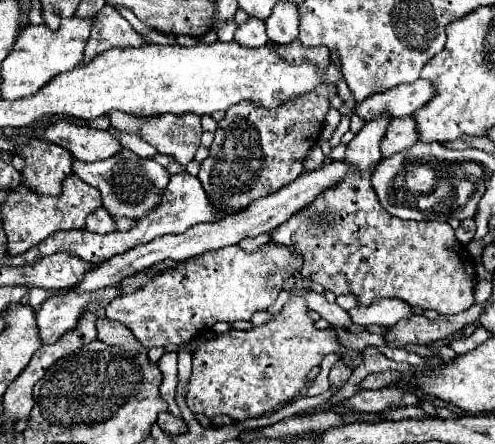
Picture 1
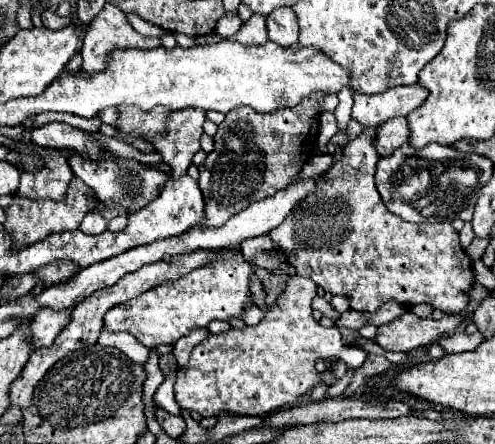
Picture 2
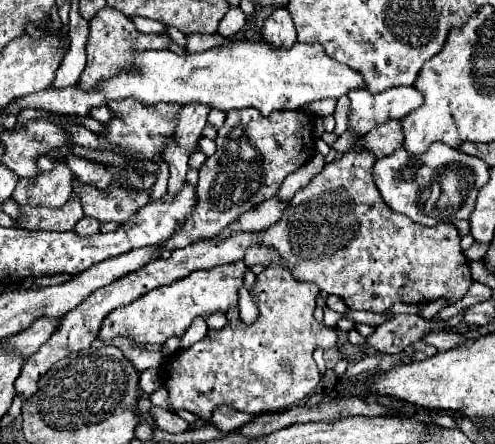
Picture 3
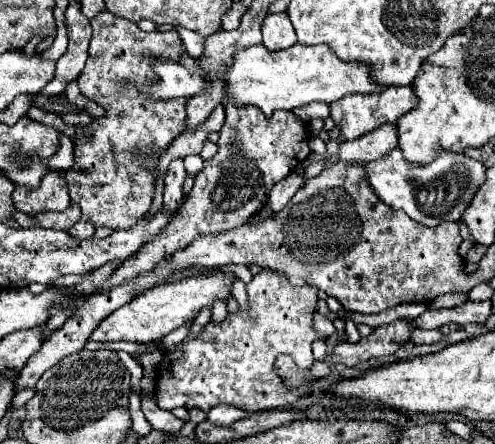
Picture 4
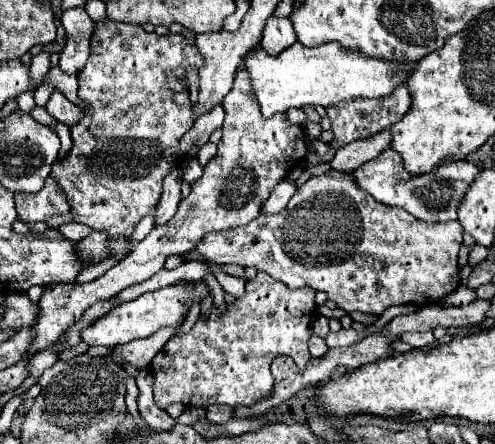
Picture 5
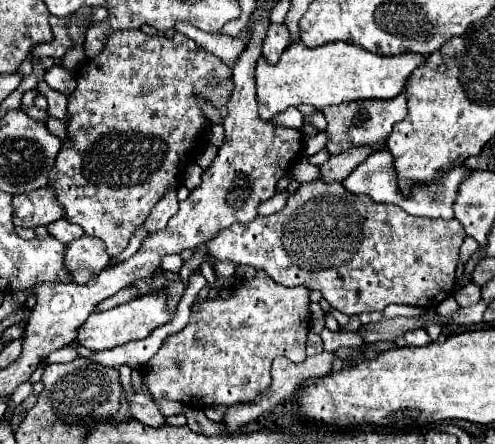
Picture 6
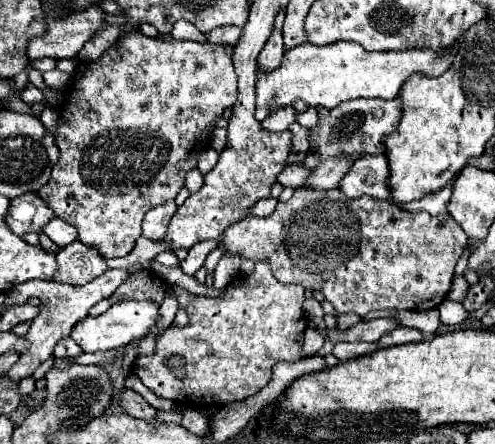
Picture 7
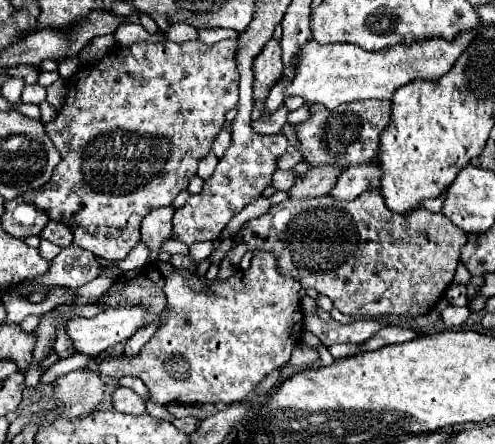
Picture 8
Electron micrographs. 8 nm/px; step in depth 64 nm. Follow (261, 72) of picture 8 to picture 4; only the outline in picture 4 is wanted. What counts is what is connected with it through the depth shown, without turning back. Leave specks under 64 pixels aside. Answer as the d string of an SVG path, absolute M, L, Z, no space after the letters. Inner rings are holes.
M286 12L280 14L268 14L264 24L262 24L262 36L264 36L264 46L270 52L284 50L292 44L296 44L296 32L292 28L292 22L288 20Z

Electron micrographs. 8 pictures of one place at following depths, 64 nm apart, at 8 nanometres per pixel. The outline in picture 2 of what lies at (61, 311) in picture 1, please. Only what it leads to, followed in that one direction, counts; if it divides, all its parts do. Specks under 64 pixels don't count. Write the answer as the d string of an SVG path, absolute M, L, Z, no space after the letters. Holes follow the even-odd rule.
M50 308L40 310L34 316L34 320L30 322L28 340L32 342L32 350L38 350L42 346L52 344L52 340L56 338L56 334L68 324L70 312L72 312L72 308L70 310L60 310L60 312L54 312Z

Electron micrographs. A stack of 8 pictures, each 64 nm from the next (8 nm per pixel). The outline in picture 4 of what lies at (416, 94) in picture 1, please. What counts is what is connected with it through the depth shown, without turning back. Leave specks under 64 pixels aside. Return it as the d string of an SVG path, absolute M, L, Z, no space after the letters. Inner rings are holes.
M390 86L380 96L346 96L344 100L336 100L336 104L330 104L330 116L340 130L342 140L356 140L382 124L396 124L400 116L410 112L418 104L418 98L414 96L410 86Z

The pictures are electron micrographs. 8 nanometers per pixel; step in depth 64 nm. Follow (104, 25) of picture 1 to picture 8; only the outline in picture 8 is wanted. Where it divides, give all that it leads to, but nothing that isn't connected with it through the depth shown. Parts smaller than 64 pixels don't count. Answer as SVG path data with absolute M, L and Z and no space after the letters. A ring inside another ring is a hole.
M198 40L194 42L138 42L132 44L128 48L118 48L114 50L110 56L104 56L102 60L98 60L92 66L82 66L74 76L70 76L68 84L70 84L70 94L68 94L68 102L64 102L62 110L58 112L58 116L54 120L50 120L46 124L46 134L50 136L50 140L54 142L54 146L58 148L62 162L56 166L52 178L40 186L38 190L28 190L24 192L24 200L38 206L42 212L48 214L50 220L62 222L66 224L72 234L74 234L74 244L80 248L90 250L96 258L104 258L104 260L124 260L128 256L128 252L140 242L140 222L144 220L144 216L154 210L154 208L162 208L162 206L170 206L172 200L188 188L190 178L196 174L198 170L198 162L212 150L212 142L216 138L216 134L224 128L226 122L226 112L232 110L238 104L238 68L236 68L236 50L238 50L238 40L222 40L216 42L212 46L206 46Z

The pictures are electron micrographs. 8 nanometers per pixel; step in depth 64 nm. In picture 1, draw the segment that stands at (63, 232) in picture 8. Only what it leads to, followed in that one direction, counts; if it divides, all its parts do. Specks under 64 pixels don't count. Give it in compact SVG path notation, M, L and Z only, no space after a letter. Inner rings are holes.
M96 208L92 214L88 214L84 230L88 230L88 232L98 232L98 234L108 234L108 232L116 230L114 218L108 214L106 208Z

